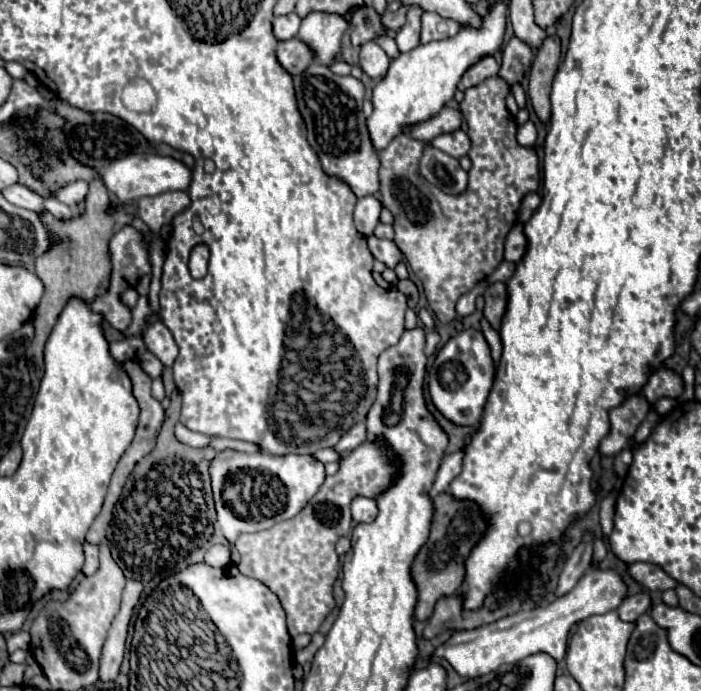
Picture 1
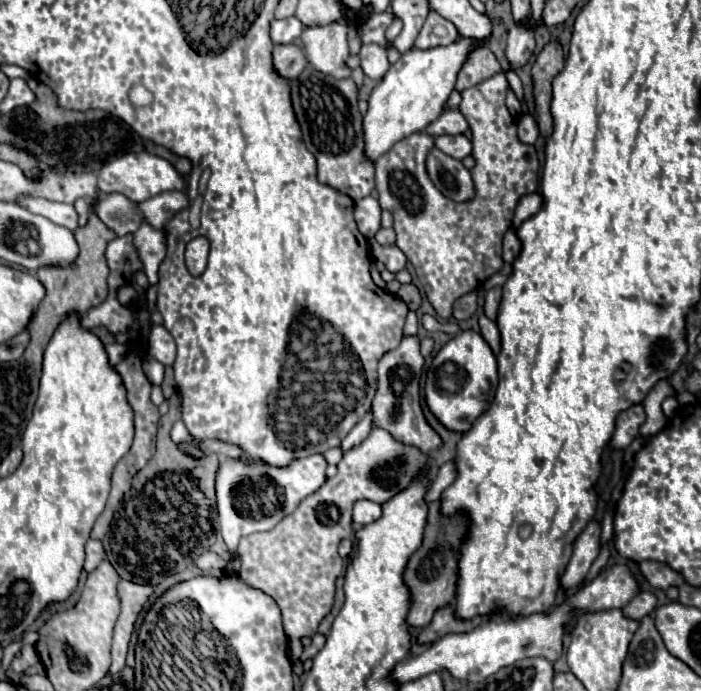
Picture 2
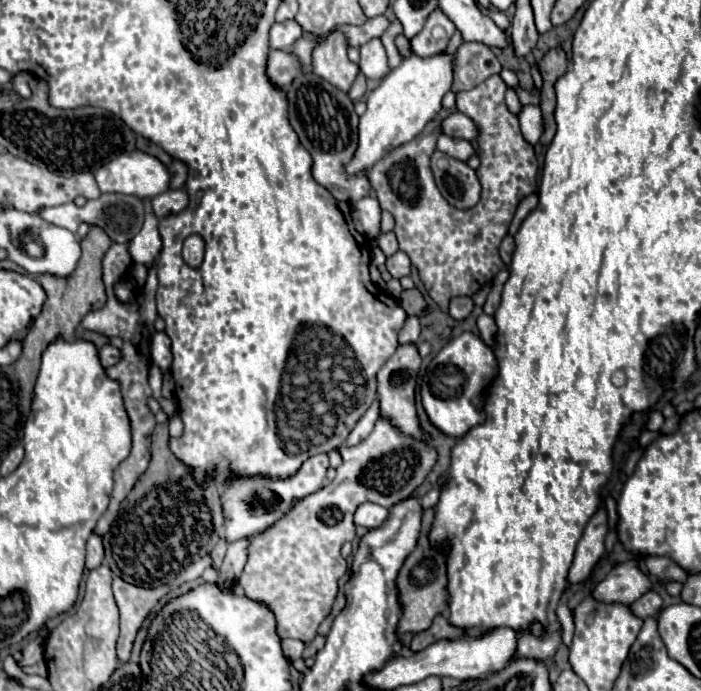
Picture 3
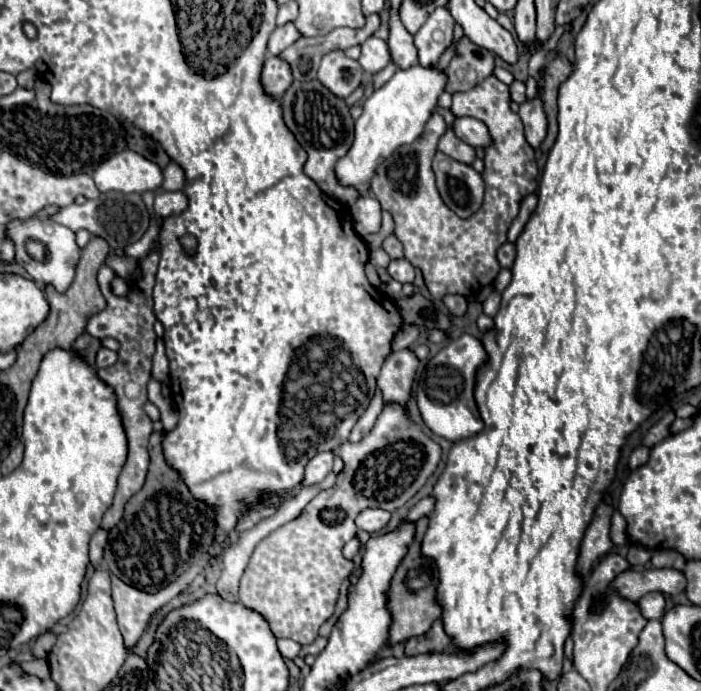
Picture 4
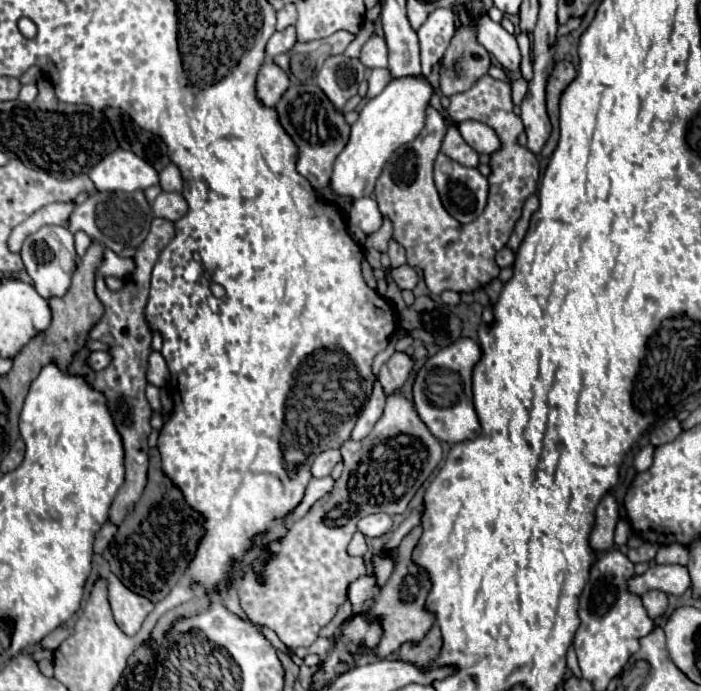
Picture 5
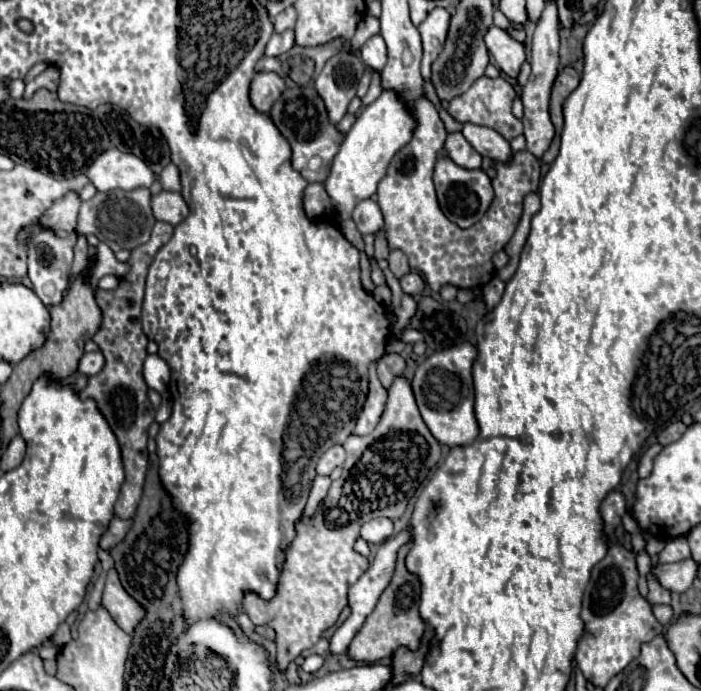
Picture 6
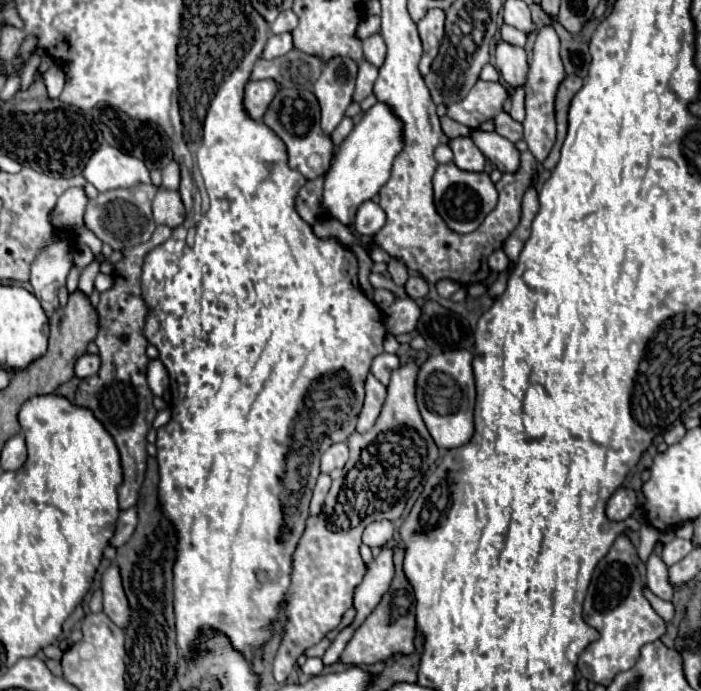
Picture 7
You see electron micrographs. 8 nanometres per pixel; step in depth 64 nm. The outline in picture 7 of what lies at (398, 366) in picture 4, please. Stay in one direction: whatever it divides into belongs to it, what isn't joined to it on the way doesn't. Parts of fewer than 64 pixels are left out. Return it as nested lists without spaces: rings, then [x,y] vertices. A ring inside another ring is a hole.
[[[378,354],[374,360],[372,360],[372,368],[370,368],[370,372],[386,386],[388,384],[388,380],[390,380],[390,374],[392,374],[392,370],[396,370],[400,366],[400,360],[398,360],[398,356],[396,354]]]

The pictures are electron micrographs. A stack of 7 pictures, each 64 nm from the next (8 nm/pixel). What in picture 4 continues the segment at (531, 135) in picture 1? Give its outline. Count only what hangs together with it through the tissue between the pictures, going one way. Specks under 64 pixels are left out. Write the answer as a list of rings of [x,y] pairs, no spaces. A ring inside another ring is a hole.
[[[540,88],[536,98],[526,100],[520,104],[520,118],[524,122],[524,134],[526,134],[526,142],[532,148],[538,148],[542,144],[542,140],[546,138],[546,128],[548,128],[548,120],[542,108],[542,98],[540,98]]]

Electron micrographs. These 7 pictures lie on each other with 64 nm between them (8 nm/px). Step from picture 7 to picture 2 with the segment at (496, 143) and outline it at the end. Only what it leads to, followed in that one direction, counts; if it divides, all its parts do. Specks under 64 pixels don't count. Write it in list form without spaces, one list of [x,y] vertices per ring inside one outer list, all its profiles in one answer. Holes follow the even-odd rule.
[[[446,110],[446,112],[442,112],[442,116],[436,122],[432,122],[426,128],[426,132],[432,134],[432,136],[440,136],[440,134],[450,134],[450,136],[466,134],[468,132],[468,122],[460,114],[460,110]]]

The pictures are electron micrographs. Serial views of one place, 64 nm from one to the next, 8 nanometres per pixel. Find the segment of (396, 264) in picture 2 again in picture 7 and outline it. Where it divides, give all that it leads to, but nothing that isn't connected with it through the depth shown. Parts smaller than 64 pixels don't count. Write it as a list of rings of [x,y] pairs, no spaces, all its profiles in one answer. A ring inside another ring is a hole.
[[[410,276],[404,288],[410,294],[410,298],[426,298],[428,296],[428,282],[422,276]]]

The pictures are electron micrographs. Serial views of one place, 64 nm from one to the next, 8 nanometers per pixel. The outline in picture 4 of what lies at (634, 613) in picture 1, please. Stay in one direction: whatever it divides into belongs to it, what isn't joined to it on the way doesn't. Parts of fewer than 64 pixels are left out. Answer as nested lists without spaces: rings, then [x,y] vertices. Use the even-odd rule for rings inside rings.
[[[646,594],[638,600],[638,606],[644,614],[644,618],[648,620],[660,620],[664,616],[664,608],[666,608],[666,600],[662,594]]]

